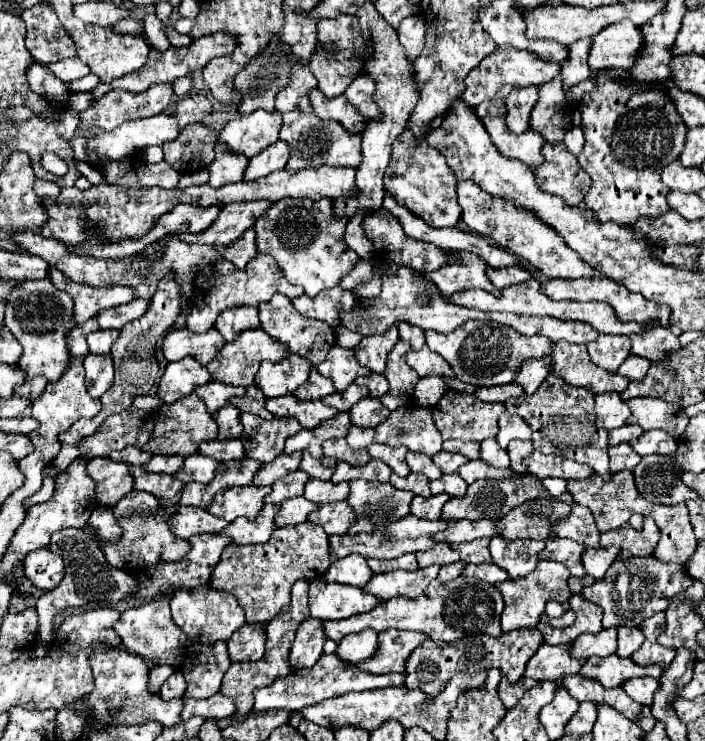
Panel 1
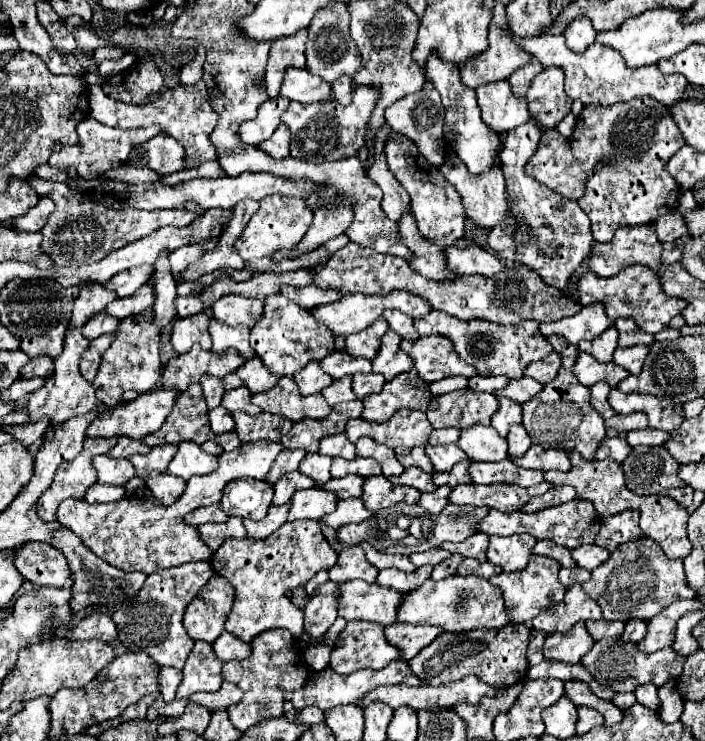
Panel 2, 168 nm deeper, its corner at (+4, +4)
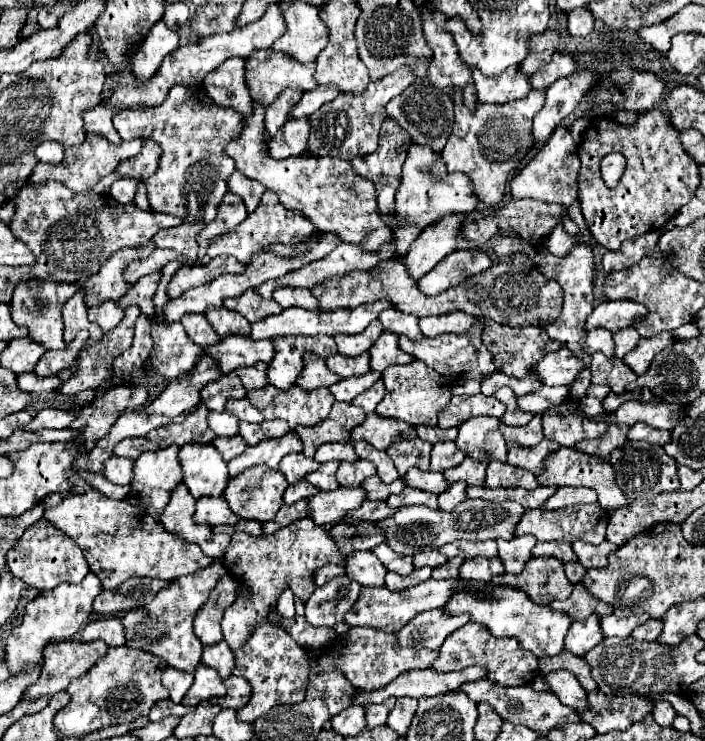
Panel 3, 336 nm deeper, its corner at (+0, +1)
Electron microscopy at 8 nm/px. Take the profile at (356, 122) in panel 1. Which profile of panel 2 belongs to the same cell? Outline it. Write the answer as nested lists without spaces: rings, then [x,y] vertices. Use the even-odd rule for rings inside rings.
[[[288,68],[286,78],[280,90],[280,96],[288,100],[296,100],[302,104],[312,104],[312,102],[332,102],[332,90],[330,84],[322,82],[318,76],[308,74],[308,70],[298,70],[298,68]]]

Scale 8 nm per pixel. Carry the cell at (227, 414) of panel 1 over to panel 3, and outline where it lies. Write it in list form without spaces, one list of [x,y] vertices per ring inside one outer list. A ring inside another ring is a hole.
[[[210,411],[208,415],[208,427],[216,433],[216,437],[234,437],[238,435],[238,417],[234,417],[234,413],[230,411],[222,411],[222,413],[214,413]]]

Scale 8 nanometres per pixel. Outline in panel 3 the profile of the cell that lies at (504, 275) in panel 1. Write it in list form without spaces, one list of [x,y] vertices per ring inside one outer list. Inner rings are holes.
[[[458,249],[458,251],[450,253],[450,257],[444,257],[438,263],[438,267],[434,267],[430,273],[426,273],[418,281],[418,289],[422,289],[422,293],[426,293],[426,297],[432,297],[432,295],[438,295],[438,293],[458,285],[466,277],[482,273],[490,265],[492,265],[490,257],[484,255],[482,251]]]

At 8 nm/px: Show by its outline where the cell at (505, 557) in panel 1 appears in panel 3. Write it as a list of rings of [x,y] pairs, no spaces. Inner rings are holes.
[[[530,535],[514,537],[510,541],[498,541],[498,557],[502,559],[506,573],[522,573],[526,561],[532,557],[532,547],[536,545],[536,539]]]

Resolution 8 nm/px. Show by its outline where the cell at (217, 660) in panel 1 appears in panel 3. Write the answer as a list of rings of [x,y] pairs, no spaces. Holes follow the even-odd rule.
[[[198,665],[198,669],[194,671],[194,685],[184,695],[182,703],[194,707],[200,701],[206,701],[212,697],[222,697],[222,695],[226,695],[226,687],[224,687],[222,677],[214,669]]]

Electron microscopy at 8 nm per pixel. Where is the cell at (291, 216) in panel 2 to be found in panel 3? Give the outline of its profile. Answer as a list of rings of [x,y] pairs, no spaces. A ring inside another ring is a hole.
[[[264,191],[258,209],[254,209],[254,213],[248,213],[246,221],[242,221],[238,225],[238,229],[232,229],[232,233],[226,233],[224,237],[216,237],[210,247],[208,247],[208,257],[218,257],[218,255],[232,255],[236,257],[240,263],[248,265],[252,251],[258,251],[266,245],[272,243],[298,243],[302,241],[302,223],[306,221],[306,217],[302,217],[302,213],[294,213],[290,209],[284,209],[284,205],[278,201],[278,197],[270,191]]]

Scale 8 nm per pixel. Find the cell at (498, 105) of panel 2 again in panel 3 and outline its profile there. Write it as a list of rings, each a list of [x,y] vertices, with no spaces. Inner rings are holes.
[[[520,67],[506,69],[498,77],[482,77],[478,69],[472,69],[472,77],[482,103],[506,103],[510,99],[522,99],[530,93],[528,77],[520,71]]]

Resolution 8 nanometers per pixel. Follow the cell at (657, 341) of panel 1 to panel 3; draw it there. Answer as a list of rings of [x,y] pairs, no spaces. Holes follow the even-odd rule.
[[[622,329],[618,333],[614,333],[614,343],[616,343],[616,349],[614,349],[614,357],[622,359],[630,349],[634,349],[634,345],[638,343],[640,335],[636,329]]]

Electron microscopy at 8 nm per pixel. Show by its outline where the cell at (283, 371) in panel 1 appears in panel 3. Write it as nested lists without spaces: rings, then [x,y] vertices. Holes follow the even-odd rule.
[[[258,363],[258,365],[250,365],[250,367],[238,367],[234,369],[234,373],[240,377],[242,385],[246,391],[252,391],[252,389],[262,389],[268,385],[268,379],[266,379],[266,363]]]

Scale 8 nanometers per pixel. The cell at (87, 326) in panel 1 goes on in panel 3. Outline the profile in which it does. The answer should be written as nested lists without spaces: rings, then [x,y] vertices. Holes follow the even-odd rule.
[[[118,249],[118,253],[112,253],[108,257],[108,261],[102,265],[100,273],[96,273],[94,277],[86,279],[84,287],[86,287],[86,307],[92,307],[92,305],[100,305],[104,301],[118,301],[128,285],[122,277],[124,269],[128,263],[136,261],[138,259],[138,249]]]

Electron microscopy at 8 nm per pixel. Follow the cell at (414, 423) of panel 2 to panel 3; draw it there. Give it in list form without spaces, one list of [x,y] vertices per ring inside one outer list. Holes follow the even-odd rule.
[[[378,413],[366,415],[366,421],[352,429],[352,441],[368,441],[374,449],[388,449],[398,435],[414,435],[414,427],[406,421],[390,421]]]

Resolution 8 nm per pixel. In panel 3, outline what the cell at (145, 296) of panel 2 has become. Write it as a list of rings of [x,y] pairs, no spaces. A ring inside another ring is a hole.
[[[152,273],[152,275],[146,275],[146,277],[140,277],[140,281],[136,281],[128,291],[126,295],[118,301],[118,305],[124,309],[128,305],[138,305],[142,309],[144,315],[152,317],[156,307],[154,307],[154,293],[156,293],[156,287],[160,283],[160,275],[162,273]]]

